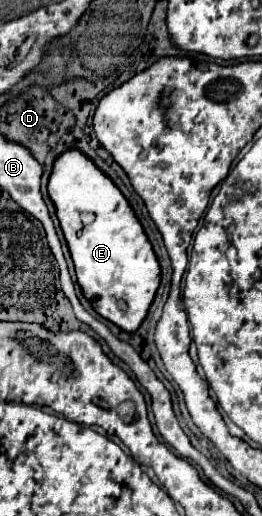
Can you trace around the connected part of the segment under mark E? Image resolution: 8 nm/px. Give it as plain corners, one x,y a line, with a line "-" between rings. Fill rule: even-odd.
68,150
54,162
54,170
48,182
48,194
56,206
56,216
68,242
68,250
76,266
76,280
82,288
82,294
88,298
92,308
102,318
110,320
124,332
136,332
144,322
148,308
156,296
156,290
160,286
160,264
130,204
114,186
114,182
78,150
-
120,302
126,304
124,310
118,306

